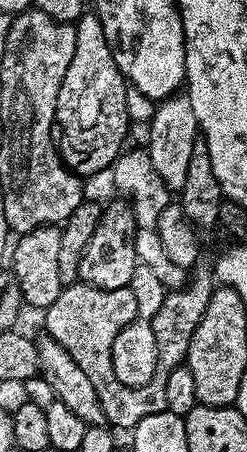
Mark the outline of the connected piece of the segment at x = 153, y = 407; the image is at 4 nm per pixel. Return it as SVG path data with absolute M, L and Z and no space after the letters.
M210 272L207 273L201 274L196 281L194 278L186 287L174 290L164 304L167 306L167 313L171 313L171 325L152 325L152 329L159 329L157 341L159 368L153 375L152 381L140 389L133 387L123 389L124 384L115 385L117 378L115 375L111 377L113 365L107 365L107 349L103 349L103 353L99 353L99 357L79 357L79 353L75 353L75 317L71 317L71 313L67 313L67 309L59 309L59 305L63 305L63 301L54 301L45 311L46 334L57 343L61 343L61 347L65 347L65 351L69 351L69 355L73 355L73 359L77 363L77 367L81 367L81 371L91 373L89 380L95 381L93 387L97 387L97 399L101 399L103 416L108 422L112 421L110 424L116 430L130 431L135 428L137 423L141 423L141 419L145 419L145 415L153 415L166 410L165 383L171 372L177 366L184 364L189 351L189 343L193 339L193 331L197 331L197 323L201 323L201 315L205 315L205 311L209 307L209 299L213 292L213 277Z

